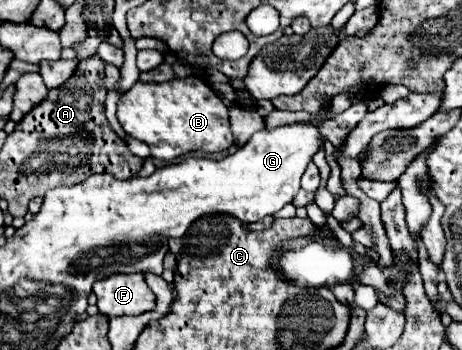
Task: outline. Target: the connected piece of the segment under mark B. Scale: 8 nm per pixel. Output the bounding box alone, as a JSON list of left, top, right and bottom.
[117,76,233,162]

